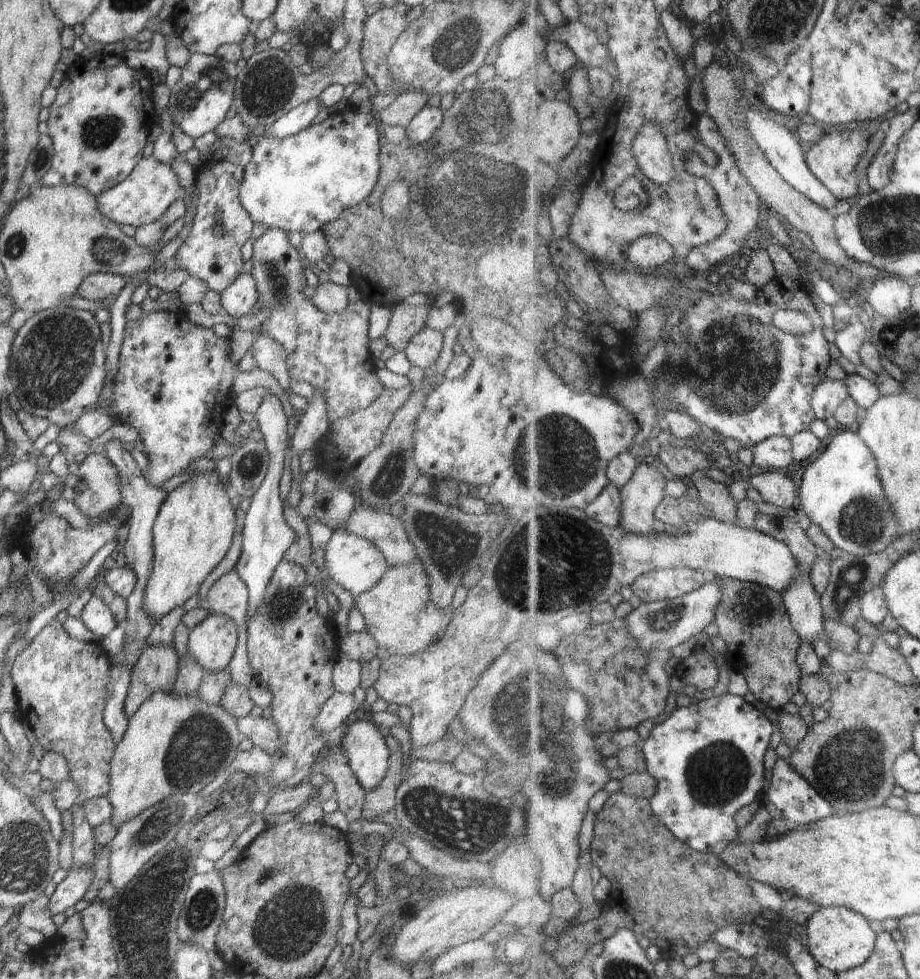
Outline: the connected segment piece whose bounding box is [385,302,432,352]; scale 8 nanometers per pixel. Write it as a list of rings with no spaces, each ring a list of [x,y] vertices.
[[[401,302],[391,309],[391,320],[385,336],[394,351],[403,352],[410,340],[426,328],[425,321],[431,306],[412,307]]]

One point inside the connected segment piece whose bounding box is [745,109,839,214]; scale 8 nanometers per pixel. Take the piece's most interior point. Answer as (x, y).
(781, 146)

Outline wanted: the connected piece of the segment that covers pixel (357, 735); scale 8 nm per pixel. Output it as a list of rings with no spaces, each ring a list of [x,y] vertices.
[[[369,717],[356,721],[342,738],[348,765],[364,790],[376,789],[389,772],[390,750]]]

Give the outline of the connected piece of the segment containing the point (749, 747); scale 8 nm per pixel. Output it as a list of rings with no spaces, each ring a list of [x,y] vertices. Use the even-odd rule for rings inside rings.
[[[729,693],[725,695],[712,697],[707,700],[699,699],[697,704],[690,704],[689,706],[677,707],[672,716],[664,721],[663,724],[656,725],[651,732],[648,740],[643,742],[645,756],[647,757],[647,764],[649,774],[659,783],[659,790],[651,802],[654,813],[662,820],[662,823],[680,840],[692,846],[696,851],[701,851],[704,854],[711,853],[712,855],[721,856],[736,840],[739,838],[739,831],[736,822],[738,812],[741,812],[746,806],[753,804],[756,800],[760,800],[764,794],[764,782],[766,782],[766,752],[772,746],[772,736],[776,732],[771,718],[766,716],[762,709],[759,709],[754,704],[750,704],[745,698],[740,696],[732,696]]]

